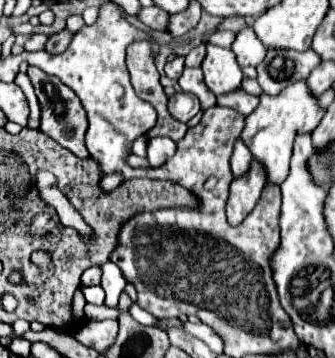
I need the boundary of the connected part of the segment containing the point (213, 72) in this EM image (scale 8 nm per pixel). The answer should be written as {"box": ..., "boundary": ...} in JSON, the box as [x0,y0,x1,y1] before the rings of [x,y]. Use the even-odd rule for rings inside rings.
{"box":[202,42,244,96],"boundary":[[[206,42],[206,58],[202,62],[202,70],[206,86],[216,96],[240,88],[244,76],[238,62],[234,62],[234,52],[228,48],[210,46],[210,42]]]}

